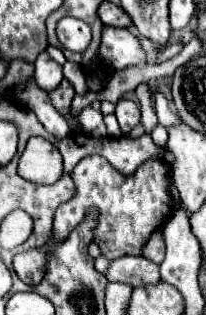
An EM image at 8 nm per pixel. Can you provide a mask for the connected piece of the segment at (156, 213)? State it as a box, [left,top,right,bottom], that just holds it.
[54,155,173,261]

